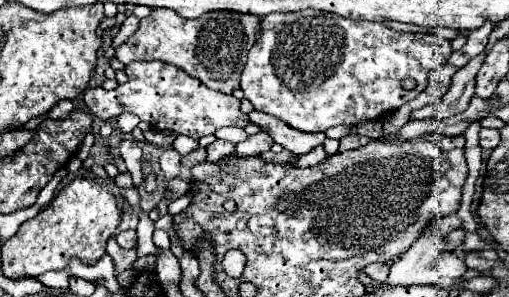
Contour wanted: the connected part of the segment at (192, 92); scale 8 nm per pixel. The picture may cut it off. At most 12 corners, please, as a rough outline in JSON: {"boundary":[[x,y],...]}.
{"boundary":[[131,62],[129,82],[87,88],[103,120],[133,112],[195,140],[245,128],[233,94],[165,62]]}

